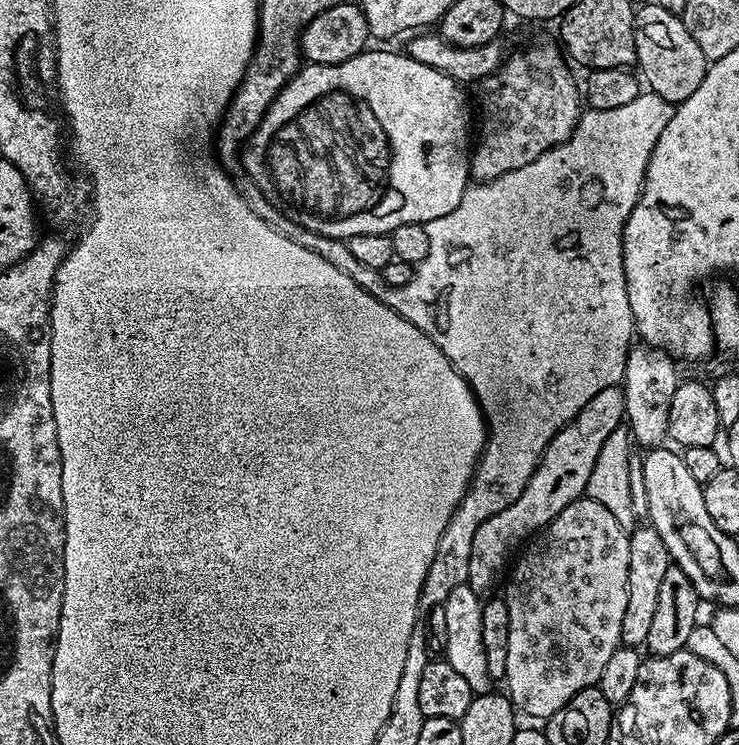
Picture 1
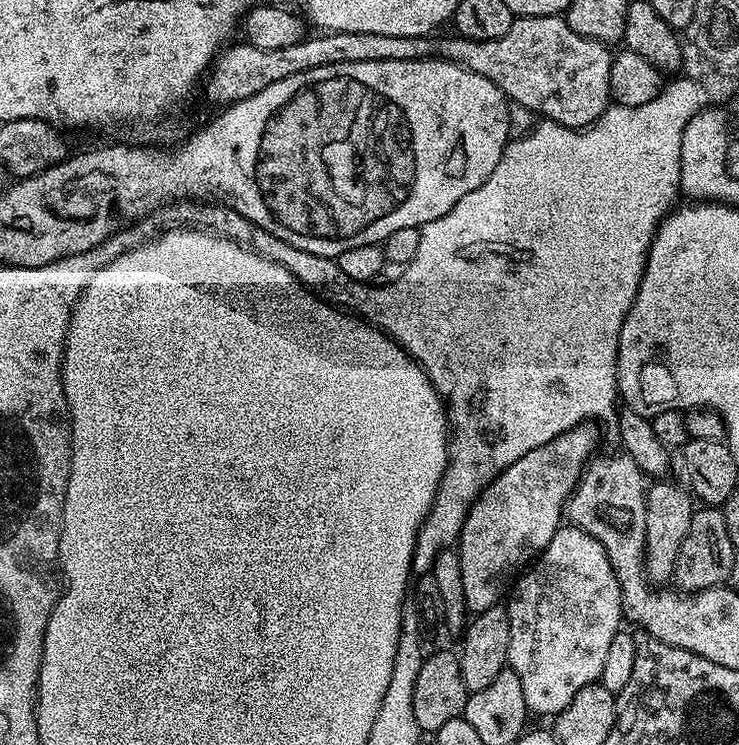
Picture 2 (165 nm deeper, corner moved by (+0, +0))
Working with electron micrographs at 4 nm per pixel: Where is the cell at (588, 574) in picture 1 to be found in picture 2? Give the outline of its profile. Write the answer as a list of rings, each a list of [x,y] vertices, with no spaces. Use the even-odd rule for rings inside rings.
[[[561,526],[531,567],[511,585],[507,600],[510,618],[508,667],[522,678],[522,695],[526,697],[529,713],[555,718],[570,706],[570,702],[574,702],[578,690],[599,681],[610,641],[616,632],[621,631],[624,607],[614,566],[600,540],[581,528]]]

